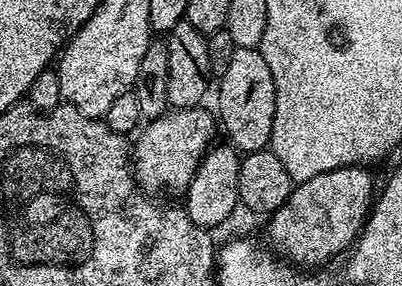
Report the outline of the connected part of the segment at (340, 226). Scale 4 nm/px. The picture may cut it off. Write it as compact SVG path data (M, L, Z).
M352 164L300 181L287 202L283 202L283 206L279 206L279 210L272 213L268 221L269 240L274 248L272 251L282 252L277 253L282 257L290 256L285 258L294 265L304 266L309 270L320 269L317 268L320 264L335 259L340 252L348 253L361 235L365 217L369 215L375 199L373 176L369 171L368 167Z

